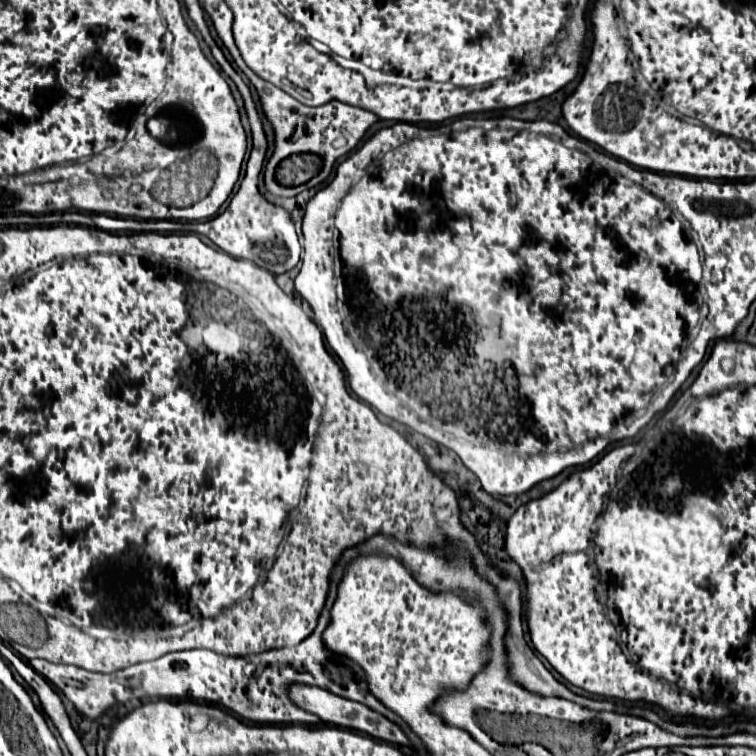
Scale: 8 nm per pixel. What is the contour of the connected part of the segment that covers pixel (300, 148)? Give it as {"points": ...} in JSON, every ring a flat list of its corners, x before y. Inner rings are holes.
{"points":[[248,71,246,75,252,81,252,85,256,87,258,95,260,95,260,101,262,101,262,109,264,109,264,113,266,113,266,117,272,123,274,133,276,133,276,149,274,149,274,155,270,157,270,161,266,165,266,173,264,173,266,187,274,195,292,197,302,189,310,189,312,185,326,181,330,177,336,161,340,157,348,155,360,143,364,133,378,121,378,117,374,113,370,113,366,109,360,109,360,107,350,107,350,105,340,103,340,101,330,101,330,103,320,105,320,107,306,107,300,101,296,101,292,95,288,95,286,91,282,91,282,89,274,87,272,83,268,83,268,81,260,79,258,75,254,75,252,71],[292,153,318,153,324,159,322,173,314,181,310,181,306,185,300,185,300,187,282,187,282,185,278,185,278,181,274,177,276,167,284,157,288,157]]}

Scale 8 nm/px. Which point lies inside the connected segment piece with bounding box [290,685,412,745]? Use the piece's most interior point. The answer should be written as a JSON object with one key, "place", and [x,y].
{"place":[330,708]}

